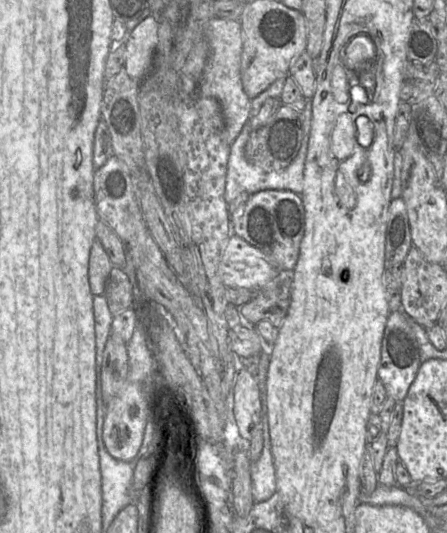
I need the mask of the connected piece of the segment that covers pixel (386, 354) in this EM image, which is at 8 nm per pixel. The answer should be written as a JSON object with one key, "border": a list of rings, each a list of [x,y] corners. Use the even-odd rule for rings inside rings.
{"border":[[[391,311],[384,329],[377,370],[378,379],[383,383],[387,396],[402,403],[416,377],[420,364],[417,340],[407,316],[403,311]]]}

